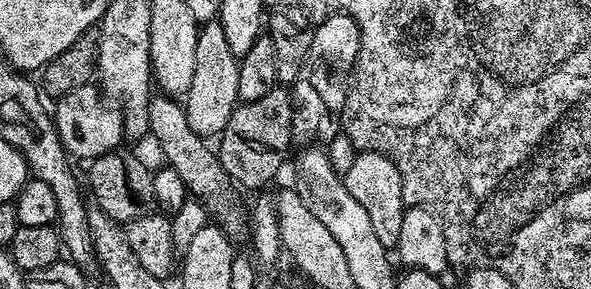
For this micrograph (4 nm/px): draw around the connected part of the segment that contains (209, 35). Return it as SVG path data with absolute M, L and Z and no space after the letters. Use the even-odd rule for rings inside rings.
M217 21L205 22L198 32L192 87L184 98L188 127L192 127L192 131L196 131L204 139L217 138L228 123L235 105L239 104L238 91L238 59L228 45L224 29Z

